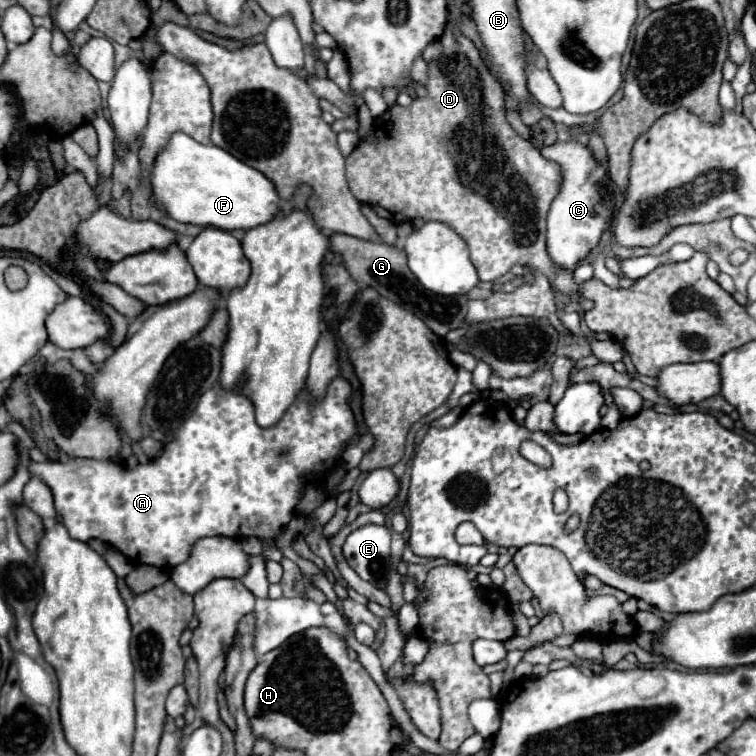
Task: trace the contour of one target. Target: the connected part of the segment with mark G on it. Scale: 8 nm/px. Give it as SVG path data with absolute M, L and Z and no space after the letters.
M331 235L331 249L343 255L345 267L349 269L351 277L365 285L373 287L379 295L395 301L407 311L413 311L435 335L445 337L449 331L459 329L465 325L467 315L467 297L439 297L429 295L427 289L419 285L419 279L407 269L407 255L399 245L385 245L385 243L371 243L351 235Z

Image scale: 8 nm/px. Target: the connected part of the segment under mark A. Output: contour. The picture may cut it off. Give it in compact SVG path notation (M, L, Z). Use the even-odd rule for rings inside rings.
M341 375L327 385L327 393L315 405L307 401L307 387L303 387L281 421L263 429L255 423L255 409L249 397L239 393L239 389L223 389L215 383L199 397L195 411L181 421L179 429L171 431L173 439L149 463L129 469L125 463L111 459L69 459L65 463L31 463L31 473L51 487L55 509L73 539L101 539L135 563L169 571L189 557L197 539L213 535L237 539L241 527L243 537L257 537L265 547L277 547L279 535L295 515L303 487L339 463L343 449L359 441L349 397L351 383Z

